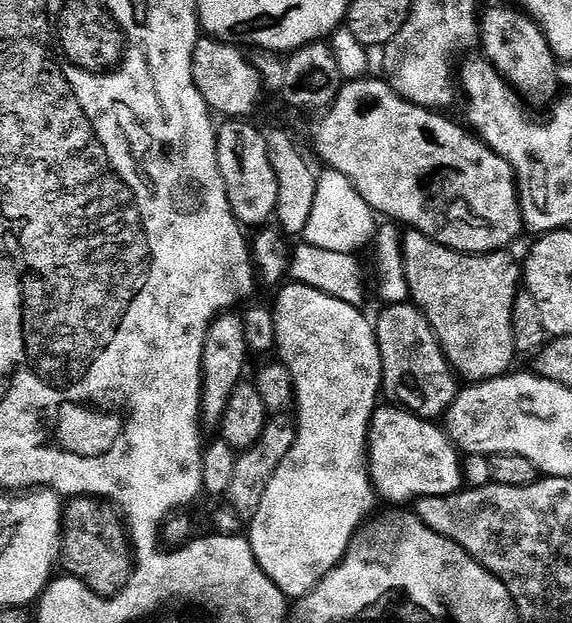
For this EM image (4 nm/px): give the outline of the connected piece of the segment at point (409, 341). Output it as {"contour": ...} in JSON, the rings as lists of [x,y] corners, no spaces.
{"contour":[[[412,303],[391,304],[381,308],[381,317],[376,317],[375,331],[379,342],[379,354],[381,355],[381,382],[384,395],[390,396],[392,403],[398,408],[406,408],[425,420],[436,421],[444,417],[459,391],[459,380],[449,361],[445,359],[441,343],[437,335],[433,333],[433,327],[427,322],[427,318]]]}

